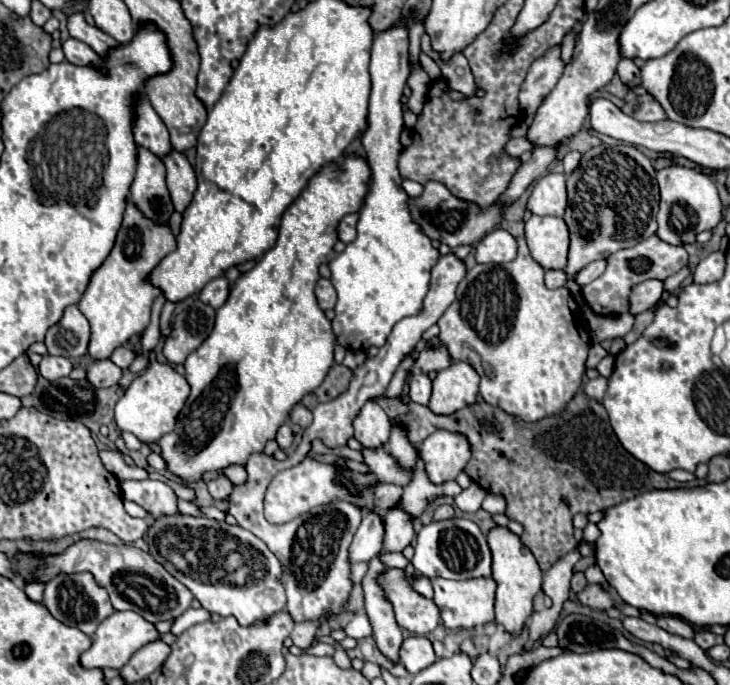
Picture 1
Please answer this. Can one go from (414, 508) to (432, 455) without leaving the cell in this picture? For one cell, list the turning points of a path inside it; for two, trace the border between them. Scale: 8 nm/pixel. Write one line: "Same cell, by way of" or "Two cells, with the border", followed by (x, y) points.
Two cells, with the border (419, 457), (424, 461), (426, 474), (432, 484), (440, 485), (449, 481), (455, 481)

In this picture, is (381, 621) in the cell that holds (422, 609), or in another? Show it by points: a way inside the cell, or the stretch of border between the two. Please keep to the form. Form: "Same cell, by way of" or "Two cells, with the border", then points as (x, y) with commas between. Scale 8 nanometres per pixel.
Two cells, with the border (387, 567), (386, 573), (379, 581), (382, 588), (384, 588), (388, 600), (390, 600), (394, 607), (396, 622), (398, 622), (398, 626), (402, 629)

